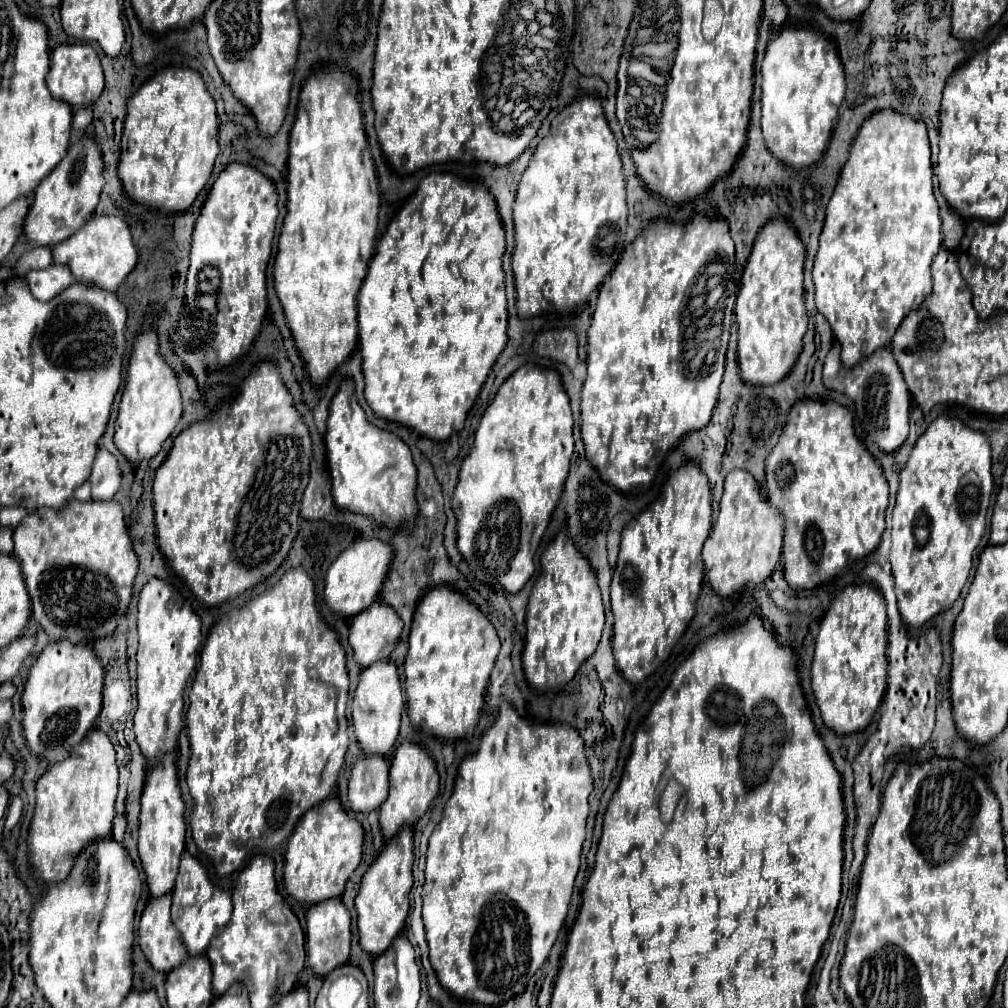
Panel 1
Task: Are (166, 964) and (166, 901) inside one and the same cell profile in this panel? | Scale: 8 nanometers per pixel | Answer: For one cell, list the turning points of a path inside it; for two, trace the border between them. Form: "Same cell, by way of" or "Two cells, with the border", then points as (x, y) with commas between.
Same cell, by way of (165, 964), (154, 946)

